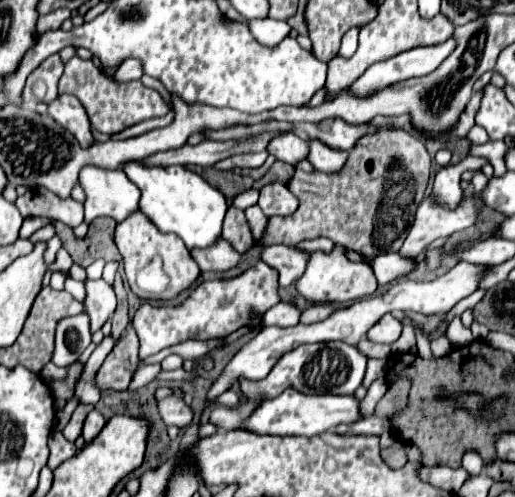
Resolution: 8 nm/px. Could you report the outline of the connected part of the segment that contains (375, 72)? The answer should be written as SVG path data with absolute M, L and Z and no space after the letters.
M448 39L442 45L416 47L410 51L402 51L390 59L376 61L346 89L346 93L352 93L354 97L370 97L404 79L422 77L434 71L438 63L442 63L442 59L450 55L452 49L454 39Z

